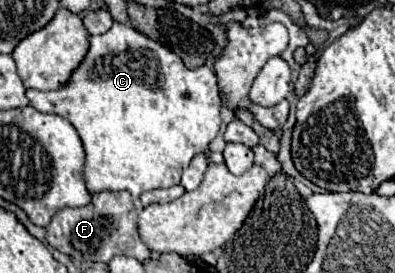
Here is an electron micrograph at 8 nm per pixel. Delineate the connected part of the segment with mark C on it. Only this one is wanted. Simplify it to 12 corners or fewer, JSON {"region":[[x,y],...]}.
{"region":[[122,23],[30,89],[90,193],[178,185],[222,123],[214,71]]}

